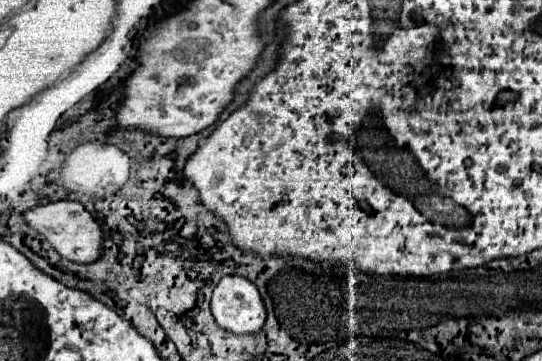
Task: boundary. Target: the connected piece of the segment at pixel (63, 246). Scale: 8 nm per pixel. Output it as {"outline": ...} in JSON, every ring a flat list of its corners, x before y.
{"outline":[[68,199,54,201,54,203,44,203,44,205,36,205,32,209,26,209,22,213,22,217,64,259,74,261,74,263,92,263,100,257,100,249,102,249,100,225,92,219,92,215,80,203,68,201]]}

